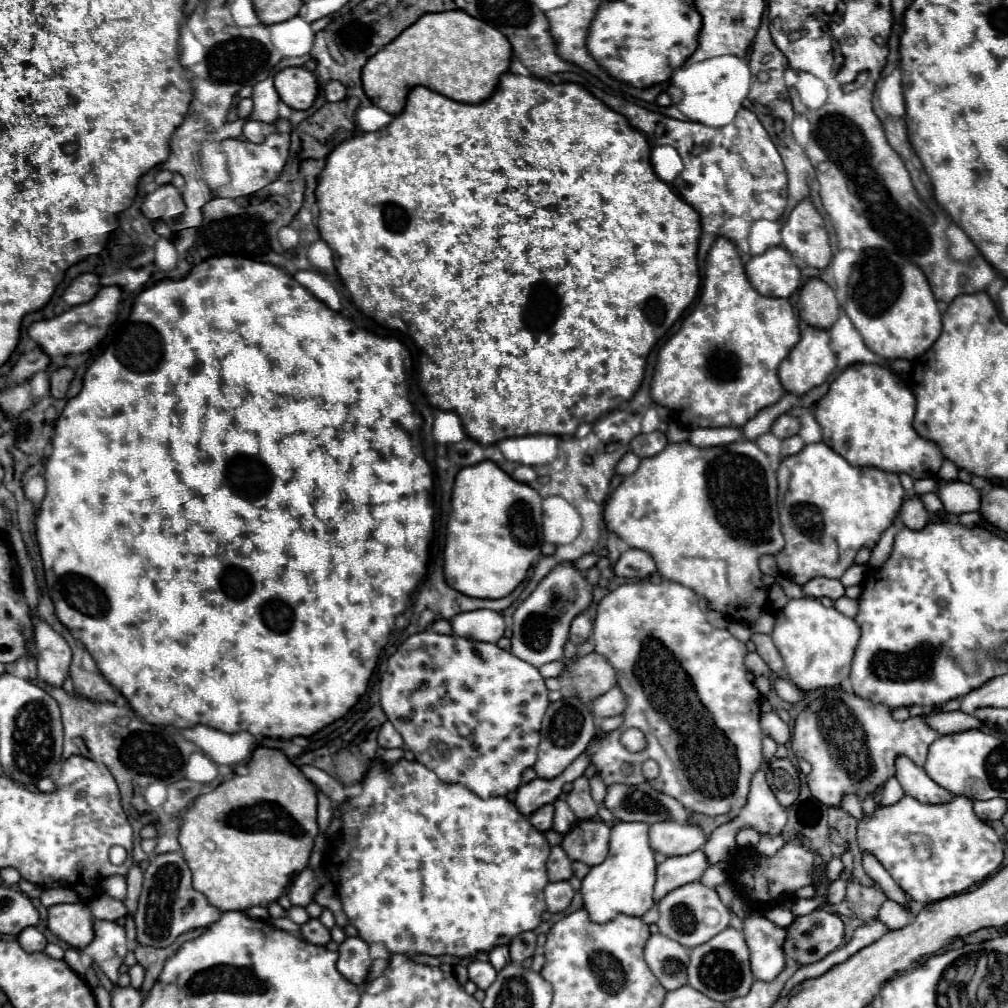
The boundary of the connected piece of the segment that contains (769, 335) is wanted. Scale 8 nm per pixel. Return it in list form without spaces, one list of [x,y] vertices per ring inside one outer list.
[[[717,237],[705,261],[703,291],[695,309],[685,317],[683,327],[657,353],[657,365],[651,381],[651,397],[657,405],[671,409],[675,421],[685,429],[741,429],[761,409],[771,407],[781,399],[783,387],[777,377],[777,367],[791,351],[791,345],[799,341],[799,333],[799,323],[791,303],[787,299],[759,295],[747,281],[745,267],[733,241],[727,241],[727,237]]]

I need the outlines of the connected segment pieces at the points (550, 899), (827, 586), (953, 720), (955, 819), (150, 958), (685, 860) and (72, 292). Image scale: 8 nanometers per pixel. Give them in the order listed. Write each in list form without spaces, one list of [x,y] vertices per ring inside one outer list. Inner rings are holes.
[[[567,881],[549,883],[545,887],[545,903],[551,913],[565,913],[573,901],[573,887]]]
[[[817,577],[817,579],[811,579],[807,585],[803,585],[803,593],[809,597],[829,597],[835,601],[845,595],[845,587],[839,579]]]
[[[951,711],[951,713],[935,713],[925,717],[925,721],[939,733],[939,735],[951,735],[951,733],[963,733],[967,729],[981,729],[983,721],[979,721],[973,715],[967,715],[963,711]]]
[[[905,795],[899,803],[891,807],[879,807],[875,817],[863,817],[857,829],[857,841],[861,853],[871,853],[893,877],[893,881],[911,899],[921,903],[935,903],[955,893],[969,889],[993,875],[1003,861],[1003,845],[995,831],[973,813],[973,801],[967,797],[955,797],[945,805],[925,805],[917,799]]]
[[[195,929],[195,931],[189,931],[189,933],[183,933],[173,945],[165,947],[165,949],[157,949],[157,947],[147,947],[147,945],[141,945],[137,943],[135,947],[135,957],[139,961],[139,965],[145,967],[145,983],[141,987],[141,995],[147,999],[147,993],[151,991],[151,987],[155,985],[155,981],[159,979],[159,973],[163,969],[163,963],[179,949],[179,945],[183,945],[185,941],[201,935],[203,929]]]
[[[703,849],[693,851],[683,857],[669,857],[661,865],[657,865],[657,883],[655,883],[655,901],[663,899],[669,891],[701,881],[705,869],[709,867],[707,855]]]
[[[83,273],[77,279],[71,281],[71,285],[65,289],[63,293],[63,301],[71,307],[75,305],[83,305],[87,301],[91,301],[91,297],[95,297],[95,293],[99,291],[99,277],[95,273]]]

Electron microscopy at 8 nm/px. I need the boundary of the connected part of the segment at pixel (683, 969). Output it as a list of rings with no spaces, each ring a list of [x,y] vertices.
[[[661,933],[651,935],[645,945],[645,961],[667,991],[687,985],[689,949],[677,941]]]

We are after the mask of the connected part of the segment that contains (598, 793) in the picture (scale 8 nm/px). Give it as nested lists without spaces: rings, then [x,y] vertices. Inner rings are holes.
[[[595,775],[595,777],[591,777],[591,797],[595,797],[595,803],[603,803],[603,797],[605,797],[605,793],[607,793],[607,787],[605,787],[605,783]]]

